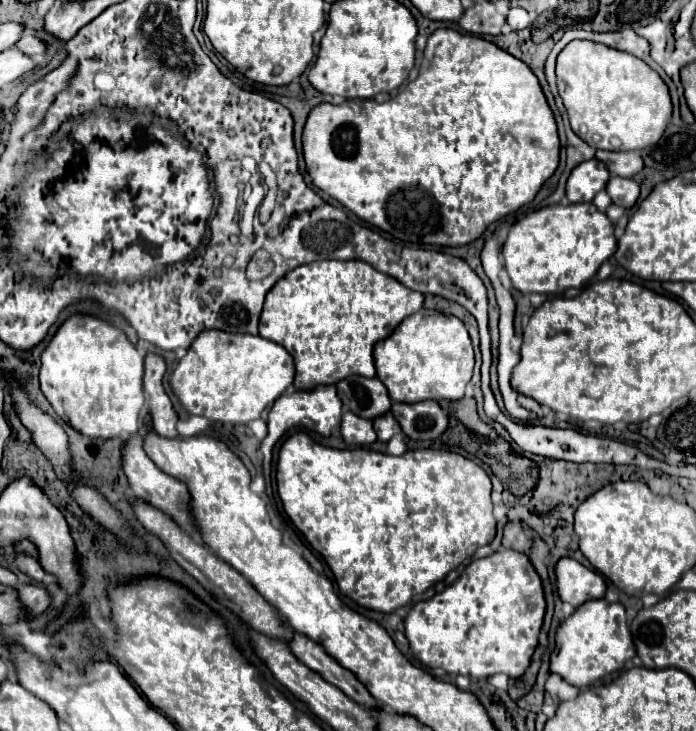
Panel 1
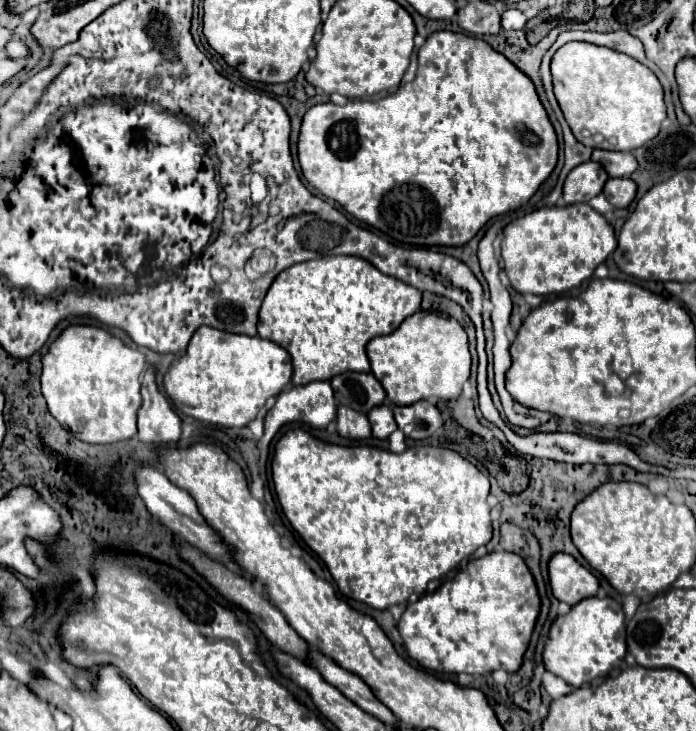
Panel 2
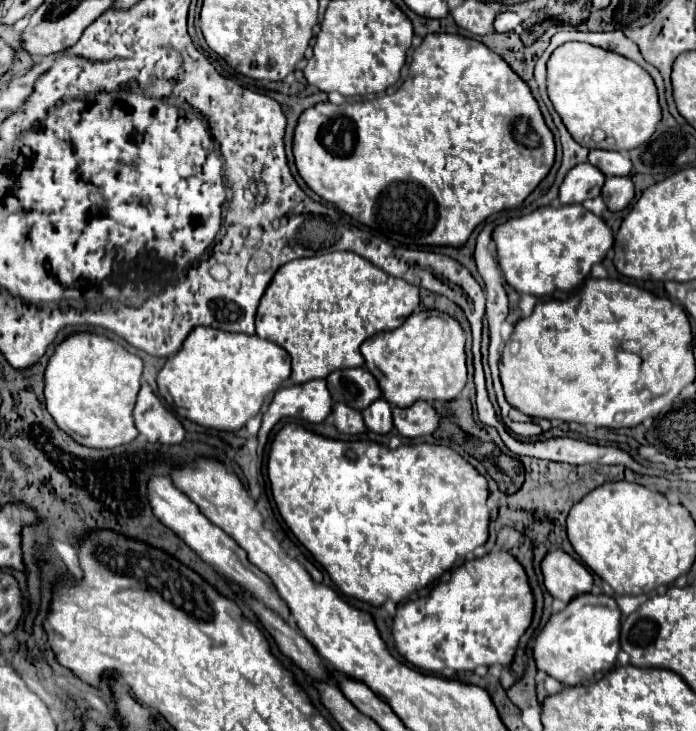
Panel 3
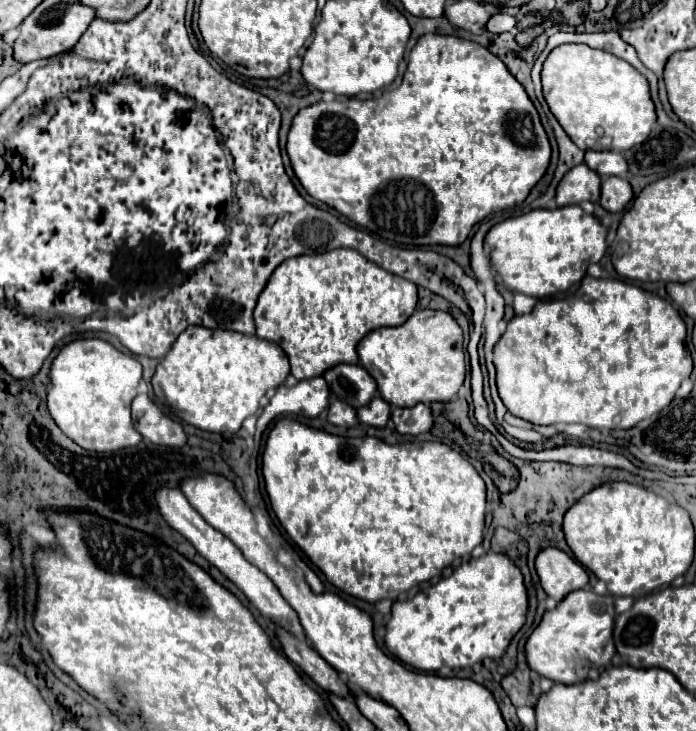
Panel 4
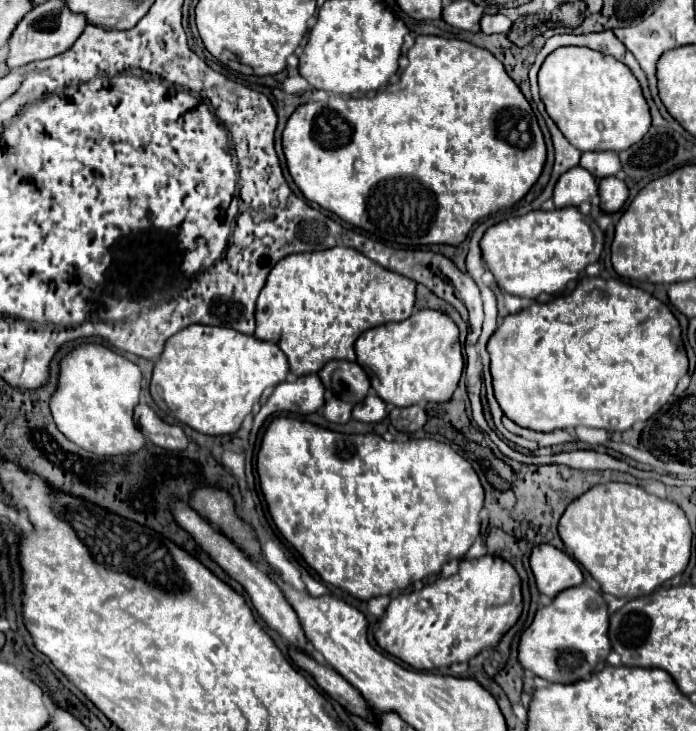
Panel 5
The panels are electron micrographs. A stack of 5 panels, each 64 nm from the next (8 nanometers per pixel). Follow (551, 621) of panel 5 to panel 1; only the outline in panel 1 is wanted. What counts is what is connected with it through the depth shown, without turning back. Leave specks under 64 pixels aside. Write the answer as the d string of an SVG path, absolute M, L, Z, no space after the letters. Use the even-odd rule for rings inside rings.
M598 598L584 602L572 616L560 622L556 630L556 648L550 654L550 672L560 674L576 688L588 688L592 682L604 678L606 674L620 670L632 656L634 646L624 606L620 602Z

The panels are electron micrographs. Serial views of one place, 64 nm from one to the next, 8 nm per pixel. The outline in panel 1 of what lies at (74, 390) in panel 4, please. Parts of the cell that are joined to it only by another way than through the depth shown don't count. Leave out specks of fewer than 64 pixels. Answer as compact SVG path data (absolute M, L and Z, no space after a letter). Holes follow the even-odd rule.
M72 316L54 334L46 350L42 352L40 388L54 408L54 412L76 432L92 438L128 438L138 432L138 418L144 410L146 398L142 392L144 356L126 340L126 336L112 324L92 316Z

